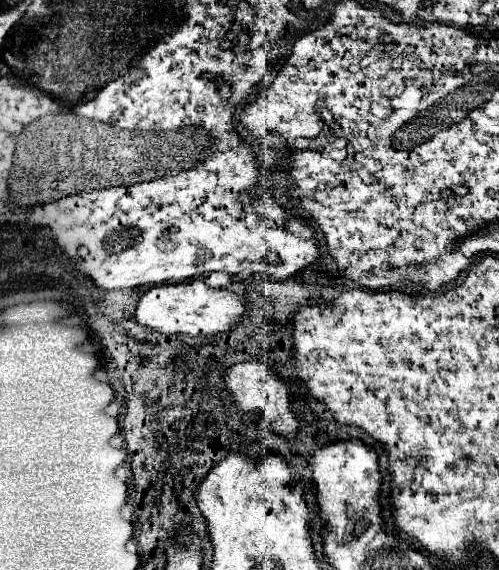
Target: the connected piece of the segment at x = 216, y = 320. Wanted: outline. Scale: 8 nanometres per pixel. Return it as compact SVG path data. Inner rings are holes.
M196 279L192 283L168 283L156 285L142 293L136 305L134 319L136 323L152 327L162 335L216 335L226 333L232 327L236 327L238 321L244 321L244 301L230 291L212 289L202 279Z

